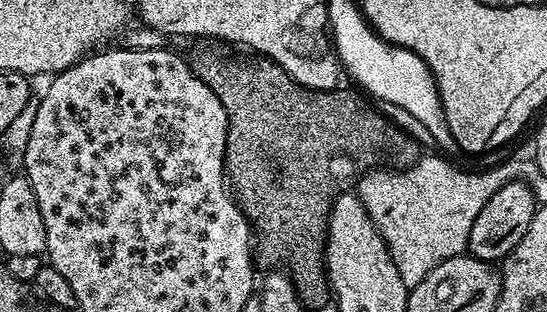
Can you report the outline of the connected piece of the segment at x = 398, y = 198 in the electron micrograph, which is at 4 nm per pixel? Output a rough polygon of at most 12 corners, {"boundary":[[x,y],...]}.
{"boundary":[[440,154],[370,169],[355,194],[406,287],[466,254],[517,171]]}

